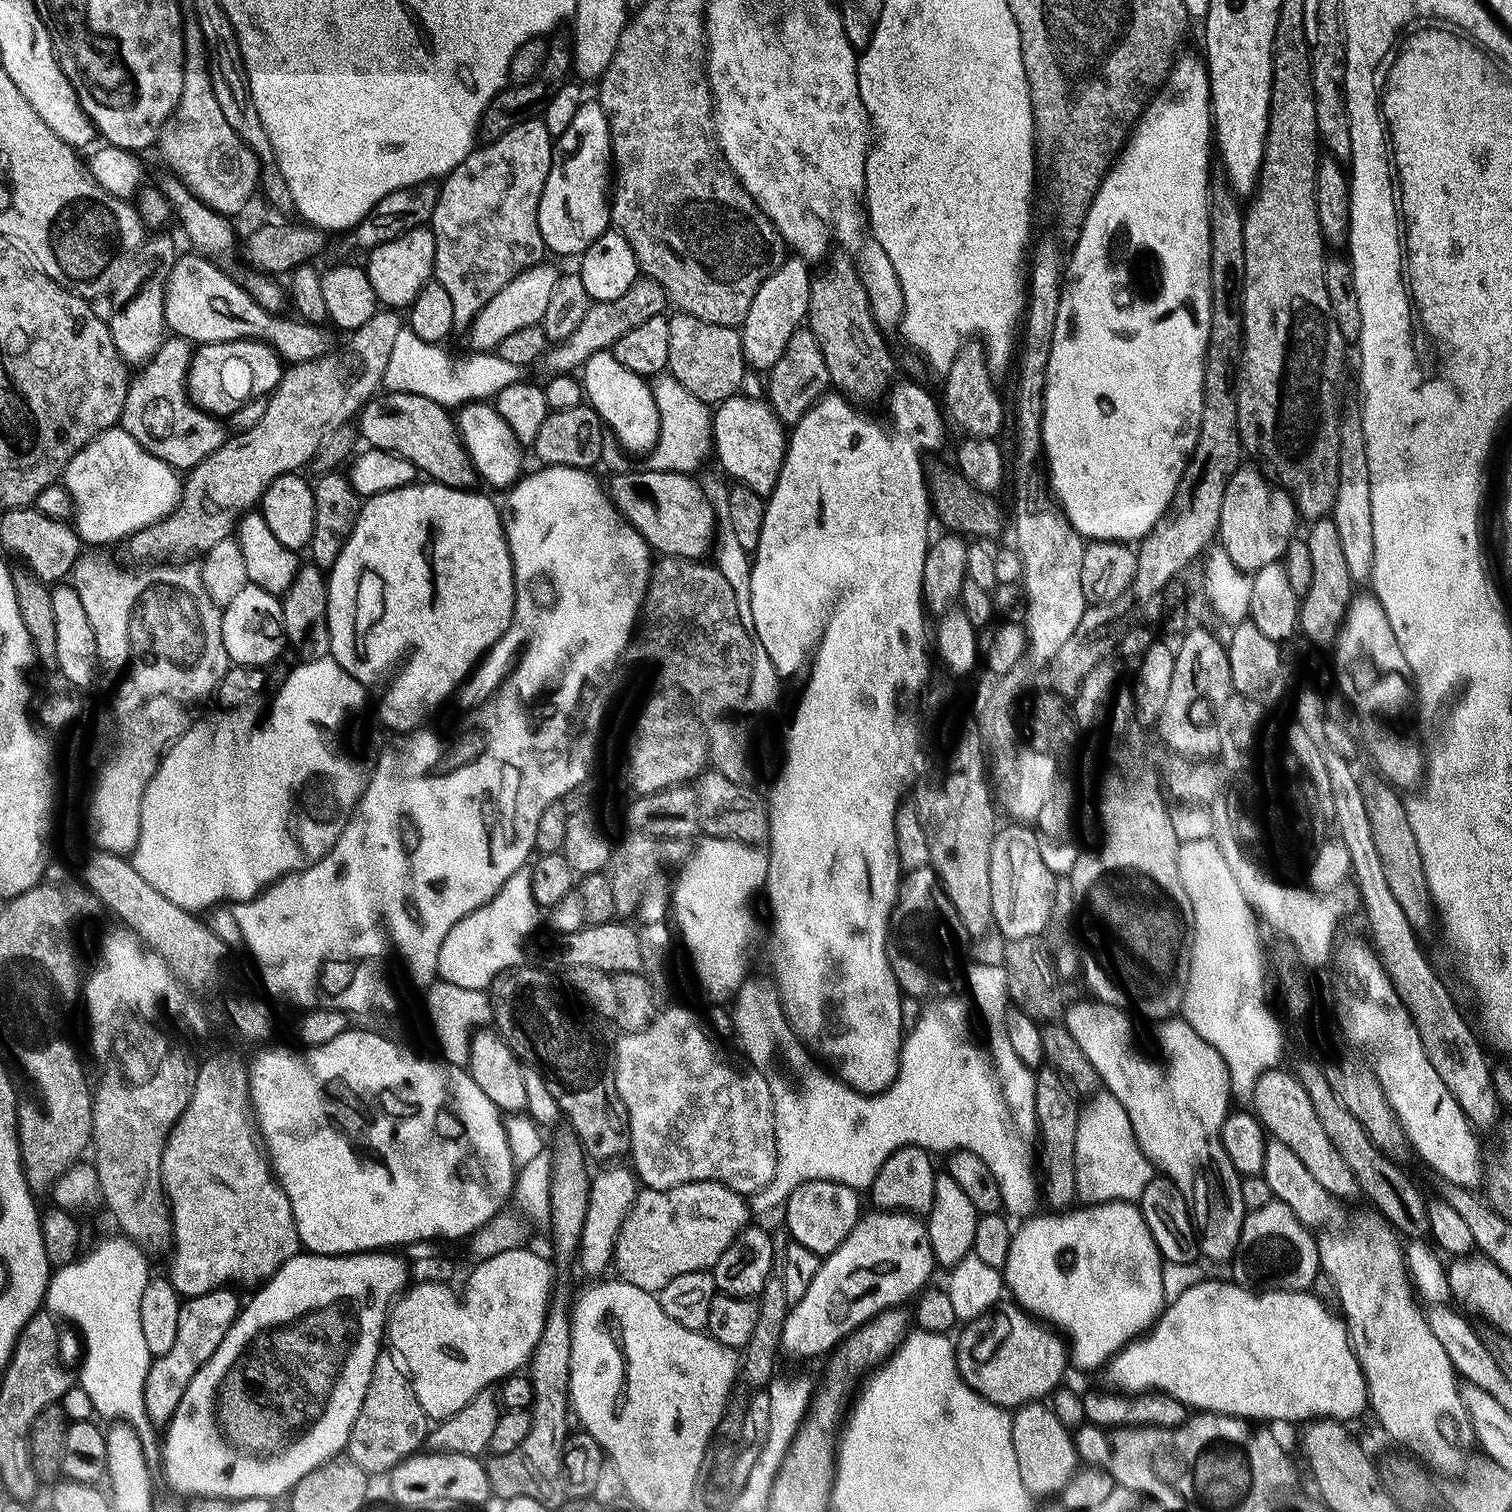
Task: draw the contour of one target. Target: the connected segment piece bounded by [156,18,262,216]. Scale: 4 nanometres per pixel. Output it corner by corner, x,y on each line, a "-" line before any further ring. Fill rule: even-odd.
194,18
187,19
183,32
184,66
182,98
160,131
156,143
163,162
173,171
171,172
185,186
192,196
202,201
212,211
221,215
235,216
247,204
252,192
257,191
261,175
262,163
251,148
241,140
239,134
226,121
220,105
213,94
213,84
208,70
208,53
200,26

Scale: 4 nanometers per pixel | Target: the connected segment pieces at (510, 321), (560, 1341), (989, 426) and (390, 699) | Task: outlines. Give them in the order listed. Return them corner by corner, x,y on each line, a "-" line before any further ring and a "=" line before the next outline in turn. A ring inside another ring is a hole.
541,262
524,268
514,279
490,298
490,301
479,311
469,324
467,334
473,351
492,352
495,351
499,342
507,335
516,330
525,329
526,326
540,324
545,316
547,303
554,294
554,288
560,281
561,273
549,262
=
549,1303
544,1317
544,1329
532,1352
530,1379
532,1382
532,1421
530,1434
515,1450
487,1457
484,1469
492,1496
501,1501
514,1498
534,1498
549,1510
559,1510
566,1499
564,1463
560,1457
562,1445
570,1435
570,1405
568,1403
568,1359
572,1341
572,1321
567,1307
=
969,338
962,344
961,348
957,352
957,356
953,360
953,364
949,366
948,370
946,371
946,375
943,377
944,380
944,400
942,396
942,404
943,407
946,409
947,415
950,417
951,423
952,420
954,423
957,424
960,428
965,428
968,431
967,435
972,438
996,438
999,437
1000,432
1000,423
1004,420
1004,404
1000,401
1000,396
996,393
996,388
992,385
992,377
993,373
990,371
990,367
988,364
988,357
985,355
985,345
981,343
979,339
976,338
=
424,482
428,484
408,484
406,486
399,485
390,491
379,492
377,496
369,496
361,503
360,516
356,519
354,530
348,535
346,546
342,546
342,554
338,554
338,558
333,562
330,571
327,573
328,581
328,626
330,628
330,655
333,660
338,662
338,666
342,666
342,670
346,670
346,674
350,674
354,679
366,689
371,699
378,704
378,712
383,722
390,728
400,731
400,734
407,734
415,731
417,728
425,725
427,720
450,696
461,687
461,684
471,675
475,666
487,655
489,649
500,640
502,634
506,632
512,621
512,611
514,610
514,602
516,601
516,591
514,590
514,574
512,573
512,555
508,549
508,539
504,537
504,521
502,519
501,509
496,509
496,504
488,496
483,496
477,490
465,490
462,488
451,488
445,484
437,484
435,482

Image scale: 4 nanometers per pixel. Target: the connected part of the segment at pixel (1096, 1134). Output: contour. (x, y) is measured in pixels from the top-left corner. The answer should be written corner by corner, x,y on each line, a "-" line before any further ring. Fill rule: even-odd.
1097,1090
1085,1100
1088,1101
1083,1101
1080,1109
1074,1142
1077,1197
1089,1205
1115,1200
1139,1201
1142,1190
1152,1181
1154,1165
1138,1146
1122,1102
1107,1090

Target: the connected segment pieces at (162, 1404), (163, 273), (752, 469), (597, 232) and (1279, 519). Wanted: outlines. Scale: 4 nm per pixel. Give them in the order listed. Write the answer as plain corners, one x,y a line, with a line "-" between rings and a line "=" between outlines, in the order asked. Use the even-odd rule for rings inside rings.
228,1286
215,1288
213,1292
201,1296
189,1296
181,1303
178,1310
178,1338
174,1338
167,1356
157,1356
151,1361
144,1382
145,1410
153,1425
163,1425
171,1416
172,1409
182,1398
184,1385
196,1373
196,1369
210,1358
210,1354
214,1354
218,1342
222,1342
226,1330
230,1330
236,1321
238,1300
236,1304
236,1296
231,1291
233,1289
=
166,234
153,235
156,237
153,240
151,237
141,247
140,251
136,253
134,257
136,272
130,273
131,271
129,271
127,273
127,276
129,275
128,280
121,279
118,287
115,289
114,295
111,297
111,299
113,298
112,316
109,315
107,317
108,329
114,340
114,346
118,350
118,354
124,359
124,363
129,366
143,366
147,364
154,353
160,349
160,343
166,338
166,325
164,322
164,281
168,279
168,275
172,272
172,267
176,265
178,251
176,252
175,242
170,237
162,235
=
737,394
726,398
721,404
715,405
712,412
712,444
714,456
720,459
720,464
729,472
733,481
746,485
760,497
771,496
774,486
778,482
778,474
782,470
784,454
788,451
788,436
786,425
776,416
776,411
767,399
756,396
=
583,101
570,126
553,143
550,172
539,198
539,229
551,253
581,255
609,229
611,168
609,120
599,101
=
1241,463
1236,473
1228,479
1226,494
1222,498
1218,533
1224,552
1230,554
1241,572
1249,574
1255,574
1262,566
1285,559
1287,546
1297,535
1296,520
1298,521
1296,501
1279,483
1269,479
1259,463
1256,464

